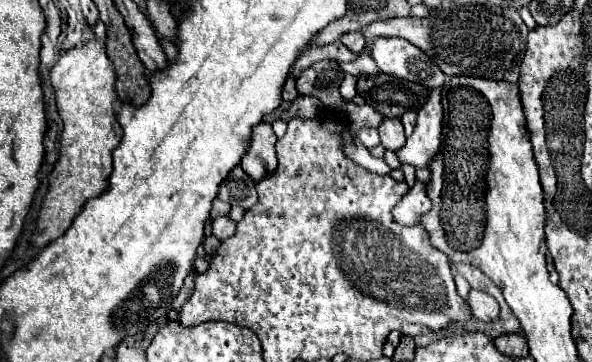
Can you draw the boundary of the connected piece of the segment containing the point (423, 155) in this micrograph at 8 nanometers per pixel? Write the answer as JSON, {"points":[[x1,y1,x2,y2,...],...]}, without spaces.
{"points":[[432,89,428,101,418,111,418,123,414,133,408,137,406,145,396,151,402,163,410,163,414,167,426,167,432,163,432,157,438,155,442,147,442,103,440,103,440,89]]}

